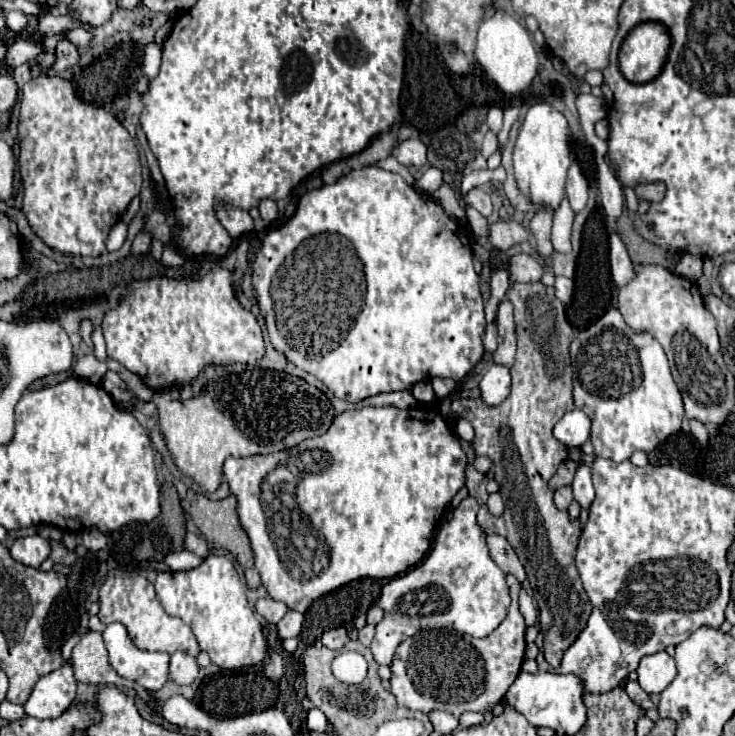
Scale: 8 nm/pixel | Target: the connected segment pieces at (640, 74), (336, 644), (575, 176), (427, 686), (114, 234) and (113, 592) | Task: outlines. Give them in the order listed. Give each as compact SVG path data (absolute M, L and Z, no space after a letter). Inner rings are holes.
M642 23L634 27L620 49L620 69L628 81L646 83L654 79L670 47L670 37L660 23Z
M338 627L338 629L330 629L322 635L322 643L328 647L328 649L342 649L344 643L348 641L348 633L344 627Z
M574 161L568 169L568 181L566 181L566 197L570 201L570 207L574 209L574 213L582 211L588 199L588 179L584 177L580 163Z
M508 575L508 587L512 597L510 613L488 637L474 639L470 635L454 635L442 629L432 629L416 633L398 645L390 667L390 691L402 707L422 713L442 709L460 717L464 711L484 713L500 703L500 699L506 695L506 689L520 673L526 649L526 623L518 611L518 581L514 575Z
M116 223L116 225L110 229L108 237L106 237L106 247L108 247L108 251L120 249L120 247L124 245L124 241L126 241L126 233L128 233L128 225L126 225L126 223Z
M118 575L107 577L104 585L100 587L100 613L98 613L102 623L118 621L128 629L130 639L138 649L144 651L186 651L192 655L200 653L198 641L192 633L192 629L180 619L180 617L170 617L164 609L162 603L156 597L154 585L142 577L142 575Z

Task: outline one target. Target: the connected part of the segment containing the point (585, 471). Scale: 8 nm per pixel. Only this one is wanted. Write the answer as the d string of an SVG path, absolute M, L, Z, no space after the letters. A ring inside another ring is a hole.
M580 465L580 469L576 471L576 477L572 481L572 489L574 489L574 499L580 503L580 507L588 509L596 497L592 479L590 479L590 467Z

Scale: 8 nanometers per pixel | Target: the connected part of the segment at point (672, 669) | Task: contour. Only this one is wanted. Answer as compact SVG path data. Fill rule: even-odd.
M660 651L642 657L636 673L638 673L638 683L646 693L650 695L662 693L676 677L676 663L666 651Z

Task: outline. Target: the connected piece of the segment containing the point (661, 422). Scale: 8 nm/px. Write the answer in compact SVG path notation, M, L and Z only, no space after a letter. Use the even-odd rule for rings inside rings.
M610 307L594 325L580 331L570 343L570 361L574 369L574 407L582 409L592 421L590 441L594 445L594 455L626 461L634 451L654 451L662 441L680 431L684 419L684 405L678 393L678 387L672 379L668 359L664 355L662 345L650 333L636 333L626 325L622 313L616 307Z

